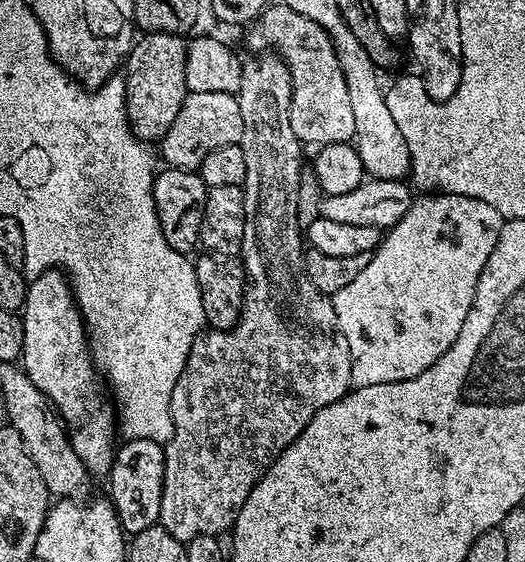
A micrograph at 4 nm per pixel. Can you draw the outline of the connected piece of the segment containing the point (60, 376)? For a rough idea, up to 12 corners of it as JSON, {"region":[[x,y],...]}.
{"region":[[66,275],[27,285],[23,371],[106,473],[117,416],[103,401]]}

